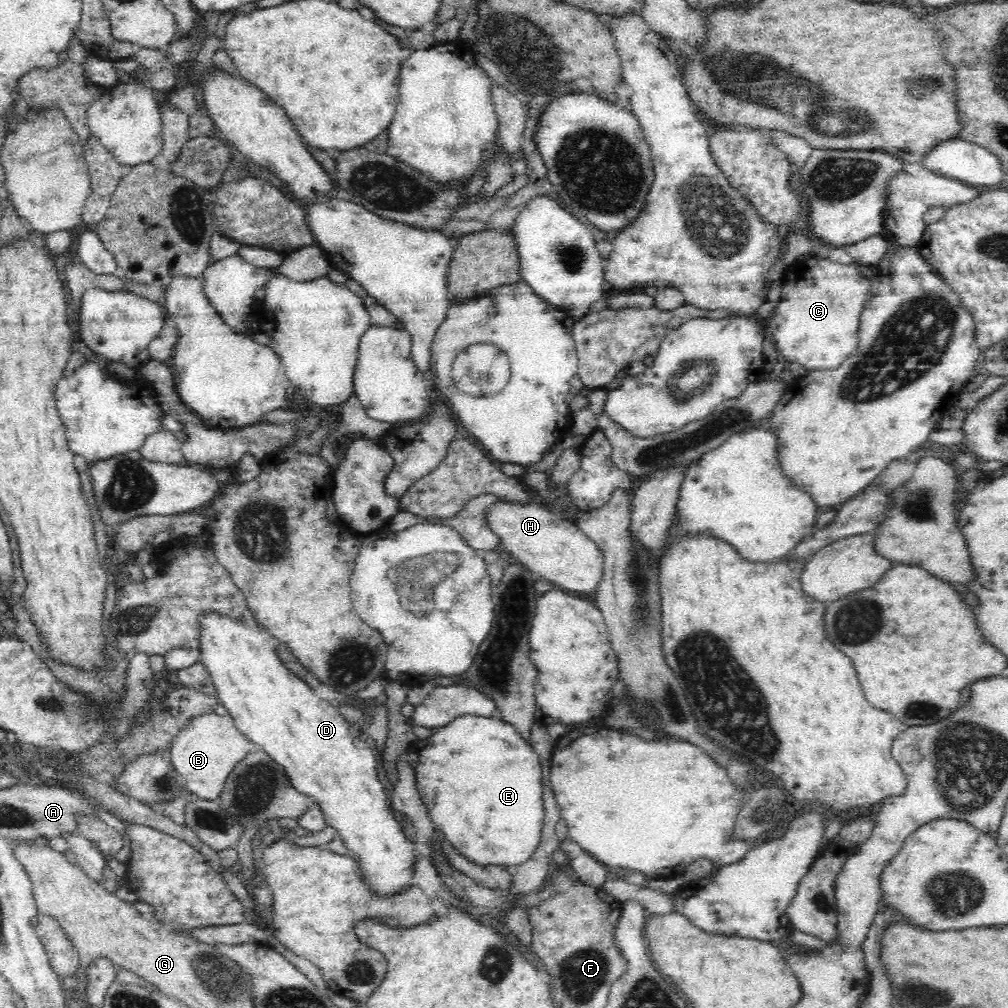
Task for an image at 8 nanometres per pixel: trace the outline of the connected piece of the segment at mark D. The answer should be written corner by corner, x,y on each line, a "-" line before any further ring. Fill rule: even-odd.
202,610
198,616
199,660
210,673
216,696
235,720
236,726
254,744
270,755
284,771
298,792
318,801
326,823
336,828
345,848
359,861
364,883
376,894
398,894
412,881
412,866
419,858
413,837
400,829
399,821
386,805
386,794
381,784
379,755
370,740
350,736
351,724
340,714
338,703
321,700
314,689
292,672
278,656
275,636
264,628
251,613
242,618
224,616
217,610

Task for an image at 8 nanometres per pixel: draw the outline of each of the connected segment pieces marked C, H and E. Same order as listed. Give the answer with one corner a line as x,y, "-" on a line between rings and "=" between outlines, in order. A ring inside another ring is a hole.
810,256
801,262
795,261
785,268
782,276
784,285
781,288
780,303
774,306
768,326
772,331
773,343
785,364
797,362
806,372
831,371
838,368
858,346
858,324
860,312
864,308
862,300
868,299
868,280
861,274
854,274
856,266
839,265
826,258
818,259
=
500,501
489,508
487,521
512,559
546,578
555,588
590,595
599,587
604,576
604,555
569,517
550,510
541,501
528,504
=
464,715
456,718
450,724
444,725
439,729
432,731
431,735
425,739
416,739
412,742
412,746
406,753
412,769
416,772
417,788
419,795
423,800
425,806
428,806
429,818
432,823
439,828
445,839
452,843
456,850
467,856
472,862
476,864
494,864
505,867
506,864
518,866
522,862
526,862
534,851
537,849
541,841
541,830
543,829
543,822
545,818
545,808
543,805
543,788
542,788
542,766
543,761
530,741
526,740
509,722
504,719
496,719
492,717
483,717
476,715

